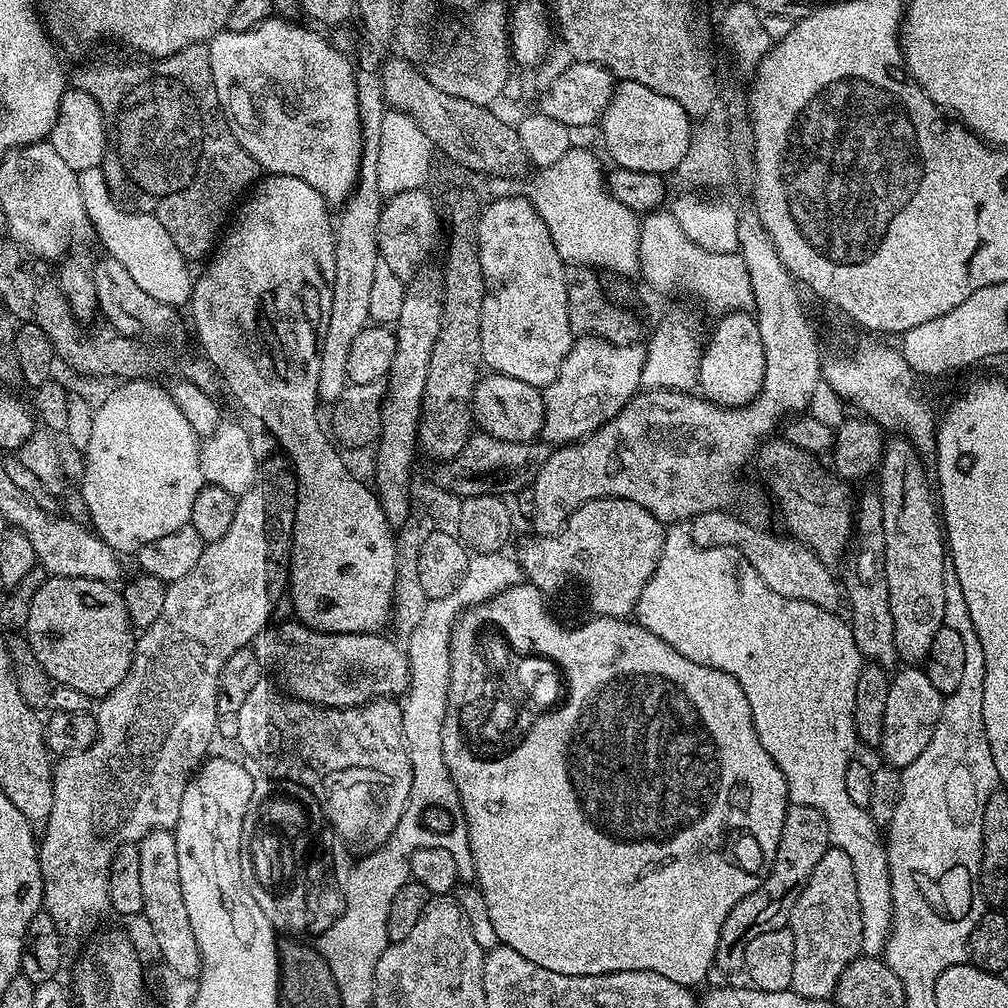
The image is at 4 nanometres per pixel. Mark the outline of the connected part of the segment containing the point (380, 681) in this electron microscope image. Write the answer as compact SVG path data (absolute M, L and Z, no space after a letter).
M291 622L269 626L256 635L254 649L265 665L273 664L280 672L289 672L296 683L295 695L327 708L354 708L372 700L391 697L392 692L407 693L410 688L408 653L384 634L374 632L316 632L305 624Z

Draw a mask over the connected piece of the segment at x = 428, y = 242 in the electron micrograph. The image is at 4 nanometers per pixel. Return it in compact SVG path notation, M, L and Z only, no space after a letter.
M423 187L406 190L396 196L387 197L380 209L380 224L376 227L376 237L380 240L380 258L383 267L389 268L396 276L411 277L424 260L424 255L432 248L432 239L440 228L436 208Z

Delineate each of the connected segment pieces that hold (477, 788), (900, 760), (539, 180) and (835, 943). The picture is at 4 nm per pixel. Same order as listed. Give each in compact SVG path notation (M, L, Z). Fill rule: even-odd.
M521 582L515 584L513 588L498 593L497 596L500 597L500 600L505 601L504 620L520 617L520 624L516 624L516 620L512 620L512 628L524 628L524 624L528 624L528 628L548 628L548 652L552 652L552 656L559 657L563 664L567 665L568 672L574 674L574 680L510 680L510 666L522 666L520 657L526 658L526 664L528 664L528 658L532 658L532 662L534 662L534 658L540 658L540 656L530 656L530 652L528 654L518 652L518 648L514 646L514 642L508 636L508 632L504 630L504 626L500 628L500 624L498 624L498 640L490 640L490 642L494 642L490 646L494 648L494 652L496 652L496 646L498 646L498 656L502 656L502 658L496 658L496 656L488 658L488 642L472 642L472 623L474 623L476 617L475 611L465 611L464 616L461 615L453 627L451 636L451 682L447 689L449 707L447 714L445 714L442 746L444 747L445 762L448 763L450 775L456 784L457 791L460 793L460 800L464 804L464 814L468 818L470 860L471 863L476 863L476 876L480 879L478 887L480 893L486 898L486 910L490 910L490 922L493 923L494 933L497 935L499 943L503 947L518 950L518 954L522 954L524 958L530 958L530 962L535 962L546 970L554 970L554 974L593 976L594 974L614 974L626 970L646 970L647 972L662 974L662 978L670 978L670 982L697 986L696 984L702 983L707 978L708 971L713 971L716 963L716 951L718 950L718 938L722 934L722 926L726 922L730 910L734 910L734 906L738 906L738 902L742 902L742 898L746 898L746 894L758 890L758 886L762 886L762 882L770 874L770 870L774 866L774 858L778 854L778 842L782 834L784 819L790 807L788 783L782 774L782 770L776 765L774 758L766 750L766 746L762 746L762 742L758 738L756 727L752 721L751 702L744 692L744 687L735 676L730 675L728 672L686 658L678 650L674 650L674 646L670 646L662 638L658 638L658 634L646 630L642 625L633 622L631 619L614 616L588 618L585 619L585 624L581 623L575 632L566 633L562 630L561 621L559 619L555 620L551 616L549 606L540 605L540 601L544 598L540 589Z
M904 666L897 676L891 677L886 698L886 722L882 730L882 738L878 751L885 756L891 767L903 769L926 746L930 746L930 738L934 738L934 730L938 726L938 718L942 714L945 693L934 686L927 671L920 666Z
M571 148L558 162L541 167L526 194L546 223L555 249L567 265L593 260L629 272L640 256L641 219L611 195L597 158L588 150Z
M835 846L822 854L822 862L810 874L810 882L794 906L790 927L794 936L791 991L815 1000L835 997L842 970L862 952L862 910L858 906L858 882L850 854Z

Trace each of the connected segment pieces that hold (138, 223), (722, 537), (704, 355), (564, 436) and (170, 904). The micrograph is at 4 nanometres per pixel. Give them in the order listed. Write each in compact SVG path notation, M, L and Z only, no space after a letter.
M96 175L92 177L91 196L88 200L89 219L94 223L97 231L105 236L107 232L116 232L112 237L116 241L116 254L113 256L122 262L134 282L142 290L146 290L152 297L158 298L173 306L184 305L191 299L188 293L188 276L184 272L183 261L176 252L175 245L171 243L167 233L163 232L160 224L156 224L154 216L144 212L144 204L135 205L135 210L123 210L116 201L114 194L102 196L105 190L103 178Z
M715 508L692 517L690 521L692 537L703 548L737 548L741 554L758 570L762 582L778 594L795 600L805 600L827 612L836 612L842 602L842 588L834 577L833 569L828 568L816 554L796 538L787 540L784 536L775 536L764 528L755 528L744 520L739 520L732 510Z
M725 311L712 337L706 340L700 356L699 391L703 397L724 408L751 404L762 390L764 354L759 322L751 311Z
M584 340L567 359L568 362L560 369L558 378L543 391L544 426L540 436L545 443L552 446L563 446L585 439L605 422L612 420L639 393L642 376L646 374L646 352L638 346L622 347L596 340Z
M160 829L152 831L139 845L140 857L142 858L142 894L144 902L144 918L147 918L147 925L153 932L159 935L160 941L163 941L164 952L168 959L165 963L172 961L172 966L176 964L174 970L177 977L192 976L199 977L200 969L200 943L192 944L192 927L190 926L190 916L186 909L185 898L182 895L181 867L179 865L177 838L173 831L169 829Z

